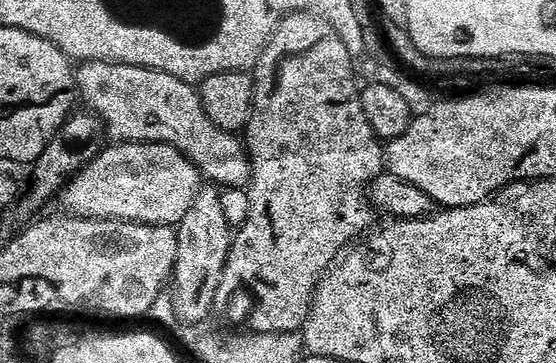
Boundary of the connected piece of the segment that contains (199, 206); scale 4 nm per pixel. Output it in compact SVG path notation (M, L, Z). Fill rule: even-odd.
M201 185L194 204L190 204L186 216L182 216L175 227L178 256L174 277L170 282L170 294L172 290L172 310L184 322L202 321L216 306L216 289L220 283L222 268L226 268L234 237L226 222L220 193L215 185Z

